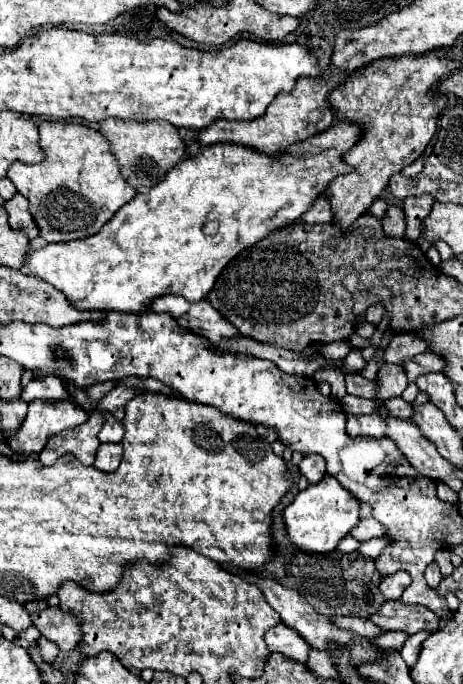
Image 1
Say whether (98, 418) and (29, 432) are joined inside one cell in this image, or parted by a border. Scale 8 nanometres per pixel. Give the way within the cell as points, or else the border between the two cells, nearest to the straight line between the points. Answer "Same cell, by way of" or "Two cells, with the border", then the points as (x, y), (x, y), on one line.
Two cells, with the border (37, 456), (53, 436), (83, 425), (88, 420), (90, 411)

